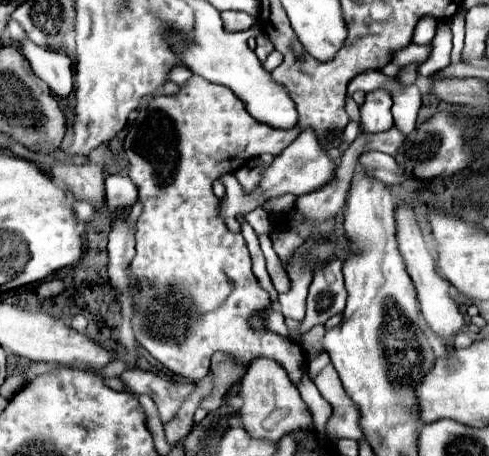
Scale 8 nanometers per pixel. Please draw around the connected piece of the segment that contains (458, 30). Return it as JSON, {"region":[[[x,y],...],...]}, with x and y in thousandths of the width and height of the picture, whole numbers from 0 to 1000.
{"region":[[[930,35],[928,42],[922,44],[920,59],[926,77],[922,138],[933,138],[943,132],[945,110],[949,105],[951,35]]]}

